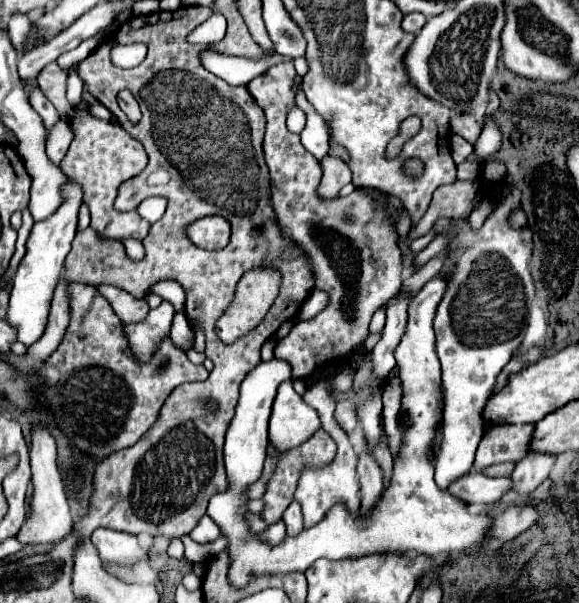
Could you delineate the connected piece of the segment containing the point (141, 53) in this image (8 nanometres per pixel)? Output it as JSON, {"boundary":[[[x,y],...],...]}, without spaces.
{"boundary":[[[142,43],[131,45],[113,45],[111,47],[111,63],[121,69],[131,69],[141,65],[147,54],[147,46]]]}

